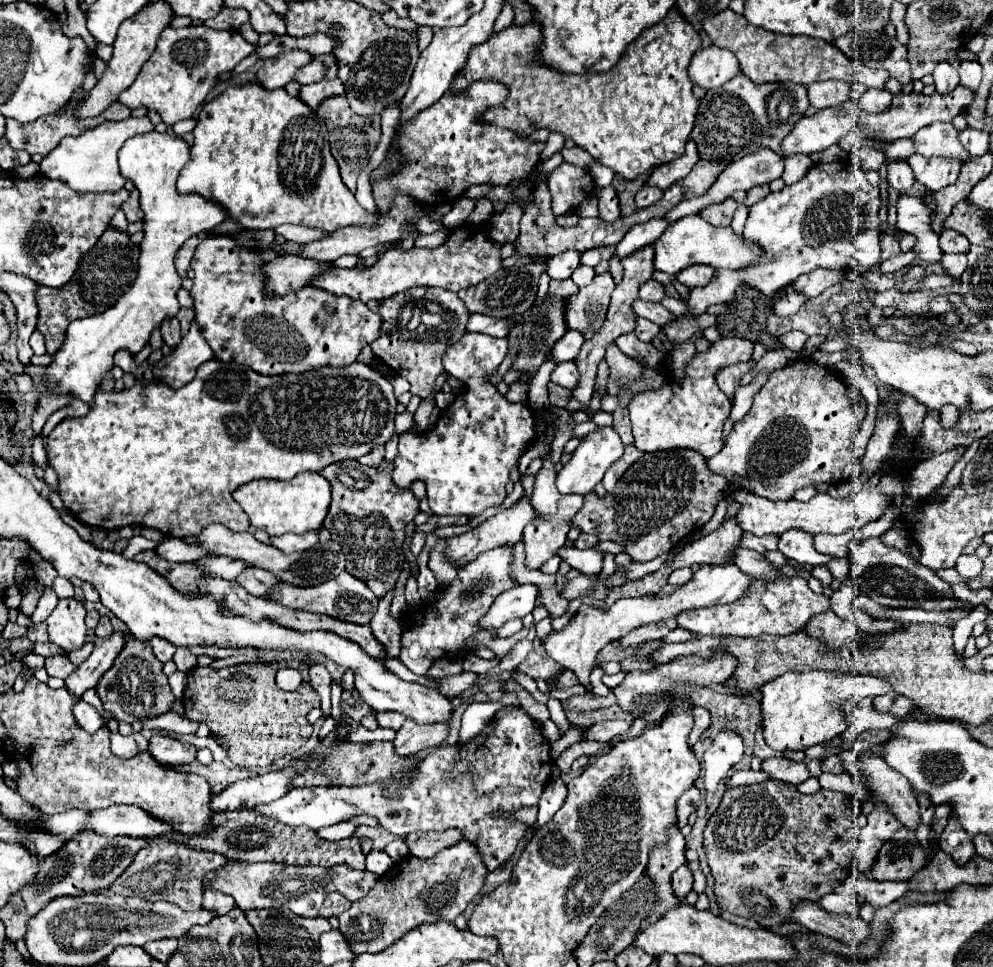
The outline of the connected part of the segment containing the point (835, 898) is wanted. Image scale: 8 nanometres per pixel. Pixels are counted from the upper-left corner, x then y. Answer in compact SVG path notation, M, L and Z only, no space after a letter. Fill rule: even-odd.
M830 892L818 904L822 908L826 908L828 912L834 912L834 914L850 914L854 918L860 918L858 902L852 896L844 894L844 892Z

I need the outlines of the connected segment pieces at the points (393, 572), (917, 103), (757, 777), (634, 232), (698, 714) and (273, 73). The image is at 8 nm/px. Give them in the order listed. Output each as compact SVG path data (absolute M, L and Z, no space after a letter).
M344 460L330 464L320 472L326 480L330 480L332 486L332 504L330 512L324 520L324 528L330 530L332 540L336 540L344 548L346 558L346 570L362 580L378 598L382 598L386 592L390 592L398 580L398 574L402 570L402 542L404 542L404 530L414 520L414 516L420 512L420 500L412 494L408 488L398 488L392 480L392 462L384 460L378 468L362 466L356 460Z
M958 86L954 92L950 94L938 94L934 92L932 96L926 96L926 94L916 94L916 92L900 92L894 96L890 108L886 108L884 112L878 112L878 114L868 114L864 110L858 112L858 128L864 130L866 134L870 136L876 136L878 140L886 140L886 142L894 142L898 138L910 138L914 136L920 128L928 126L928 124L934 124L934 122L950 122L956 114L960 114L962 108L968 108L970 102L974 98L974 92L964 88L964 86Z
M740 770L736 772L732 778L728 778L728 786L750 786L750 784L764 784L766 780L770 780L770 776L764 776L764 770Z
M664 218L632 226L628 230L628 234L622 238L622 242L616 244L616 254L620 258L624 258L624 256L628 256L628 254L632 254L632 252L656 242L666 228L668 228L668 222Z
M696 706L696 708L694 708L694 728L692 728L690 736L688 736L688 744L694 746L694 744L698 742L698 738L702 736L702 732L704 732L706 728L710 728L710 724L712 724L710 712L708 712L704 706Z
M292 50L282 52L280 56L274 56L266 60L258 70L258 82L264 88L282 88L288 82L294 82L294 76L300 68L310 64L314 56L304 50Z

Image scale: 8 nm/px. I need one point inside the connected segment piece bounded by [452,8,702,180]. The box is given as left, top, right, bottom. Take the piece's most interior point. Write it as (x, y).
(638, 115)

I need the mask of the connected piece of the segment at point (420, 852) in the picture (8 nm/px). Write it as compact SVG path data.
M444 830L444 832L410 832L406 836L406 844L410 848L412 856L418 858L428 858L428 856L436 856L440 850L460 842L464 836L460 836L460 830Z

